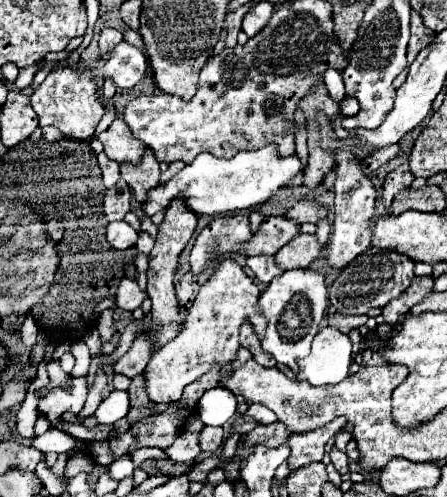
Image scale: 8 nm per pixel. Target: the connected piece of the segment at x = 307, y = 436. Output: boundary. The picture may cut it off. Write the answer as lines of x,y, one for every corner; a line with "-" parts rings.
344,416
340,418
334,418
332,422
316,428
316,430
310,430
310,432
302,432
302,434
292,434
288,438
288,446
292,450
288,462
290,462
290,470
298,470
298,468
304,468
312,462
320,462
322,456
324,456
324,446
326,442
346,424
348,420

